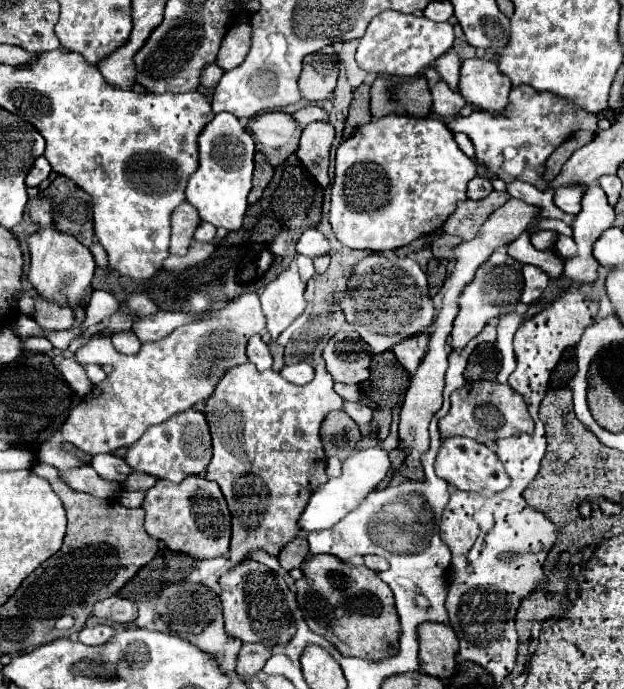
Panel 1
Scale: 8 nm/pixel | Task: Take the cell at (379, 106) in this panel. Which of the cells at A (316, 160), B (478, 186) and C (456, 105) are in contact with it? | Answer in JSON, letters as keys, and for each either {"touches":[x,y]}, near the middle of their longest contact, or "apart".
{"A":"apart","B":"apart","C":{"touches":[431,100]}}

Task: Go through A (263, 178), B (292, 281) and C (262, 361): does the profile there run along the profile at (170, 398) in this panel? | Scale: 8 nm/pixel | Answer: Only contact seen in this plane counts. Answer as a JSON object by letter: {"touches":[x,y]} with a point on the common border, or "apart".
{"A":"apart","B":{"touches":[263,313]},"C":{"touches":[246,345]}}

